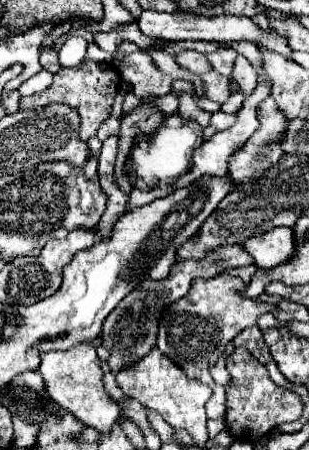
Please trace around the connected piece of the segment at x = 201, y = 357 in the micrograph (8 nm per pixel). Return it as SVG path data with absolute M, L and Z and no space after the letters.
M229 273L217 275L213 279L197 279L189 295L183 297L179 303L173 303L165 311L159 323L157 347L177 367L181 367L189 379L199 379L199 383L205 383L213 389L213 395L205 405L207 415L211 419L225 415L225 389L217 387L209 369L221 357L221 353L225 351L225 345L233 341L245 327L255 325L257 319L265 313L275 313L275 305L245 297L245 283L239 277L233 277Z

